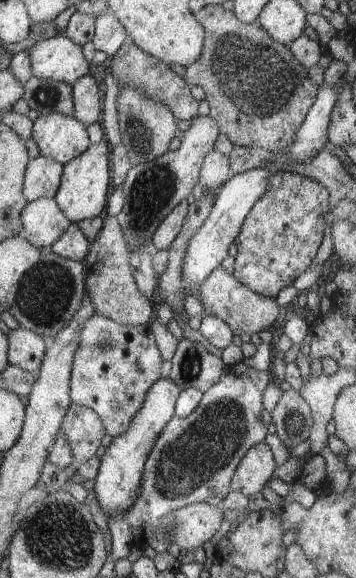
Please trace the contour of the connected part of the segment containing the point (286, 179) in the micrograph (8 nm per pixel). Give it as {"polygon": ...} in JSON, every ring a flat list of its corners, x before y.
{"polygon":[[291,171,273,172,268,178,266,192,246,216,241,232,235,239,238,254,234,264,234,276,253,292,276,298,282,288,290,287,310,267,324,240,328,211,329,193,322,184]]}

